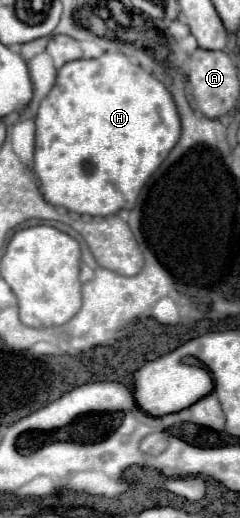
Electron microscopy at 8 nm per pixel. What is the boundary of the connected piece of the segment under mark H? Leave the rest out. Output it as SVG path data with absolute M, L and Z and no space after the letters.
M105 52L103 56L99 56L95 60L73 60L73 62L67 62L63 68L59 68L57 82L55 82L53 90L49 92L49 96L39 106L39 112L35 116L35 126L37 126L37 132L35 132L33 172L39 180L39 186L41 186L41 192L43 192L45 200L49 200L49 204L53 204L53 206L63 206L69 212L87 214L87 216L111 216L111 214L117 214L123 208L131 210L135 206L139 190L145 186L149 176L163 164L165 156L169 156L169 152L173 150L173 146L177 144L179 134L181 134L179 114L177 114L177 108L175 108L173 98L167 92L167 88L155 76L147 74L141 66L133 64L127 56L123 56L119 52Z

